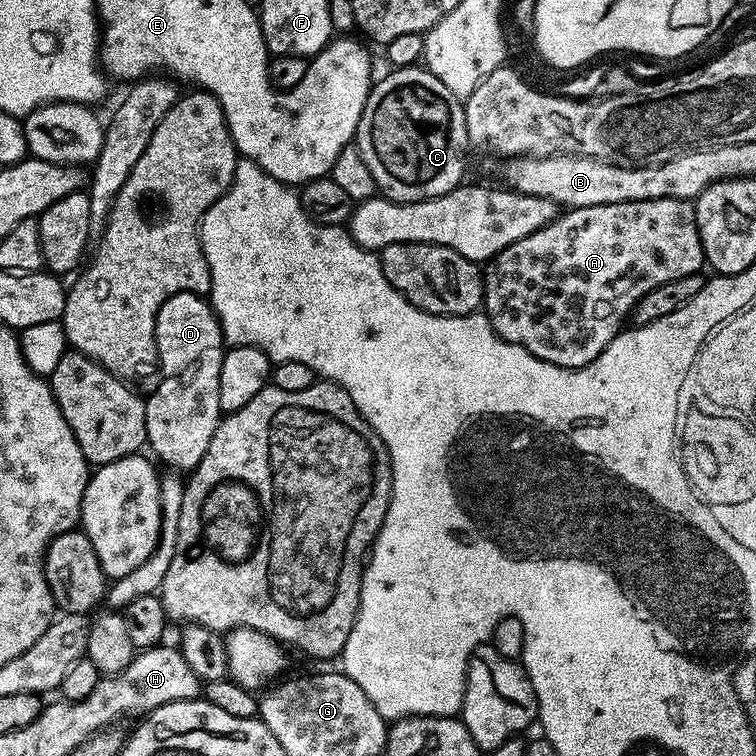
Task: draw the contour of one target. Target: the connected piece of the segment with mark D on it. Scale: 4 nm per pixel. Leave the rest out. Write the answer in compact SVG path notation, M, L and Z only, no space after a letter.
M179 292L168 296L158 310L156 319L156 359L158 368L165 377L176 376L176 384L184 380L196 380L200 363L205 362L208 352L224 356L226 345L220 319L211 303L199 292Z

